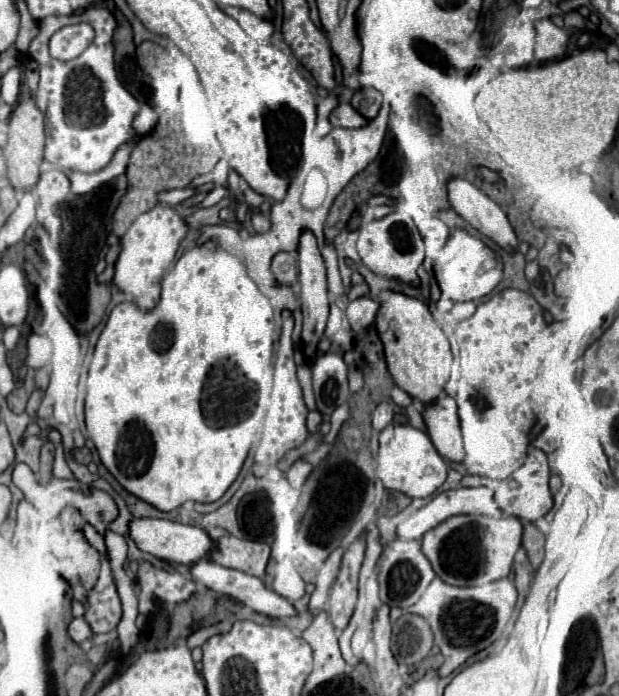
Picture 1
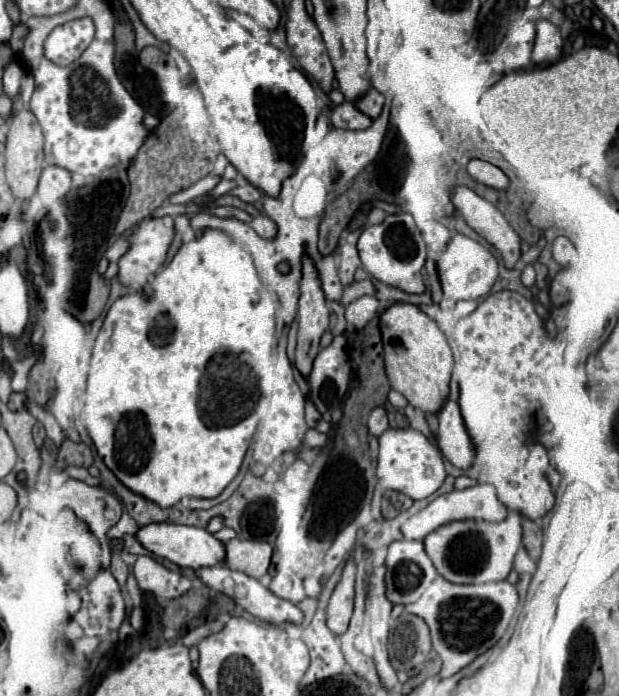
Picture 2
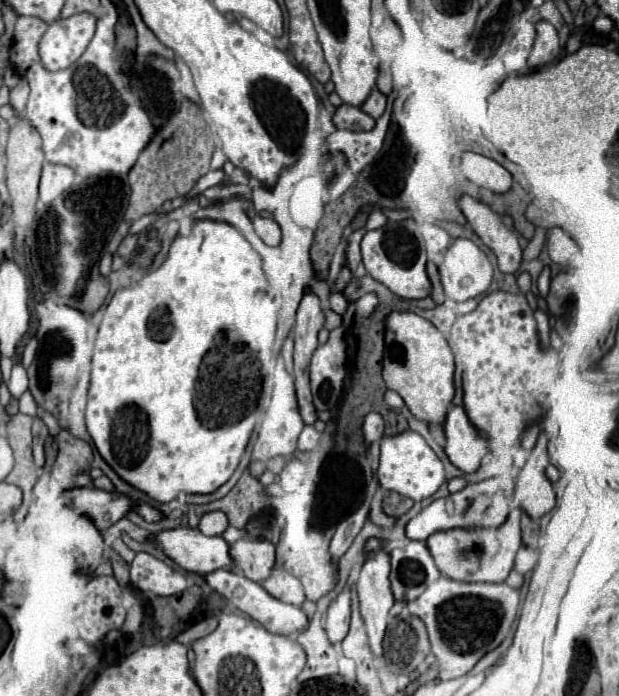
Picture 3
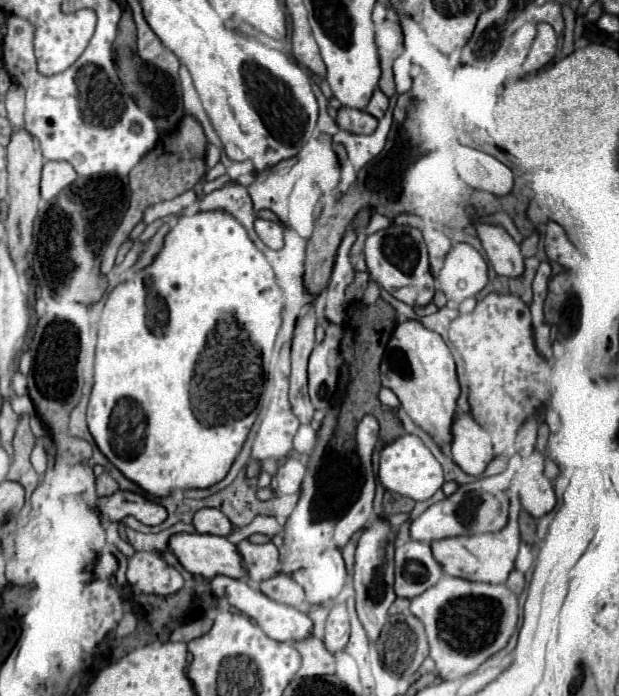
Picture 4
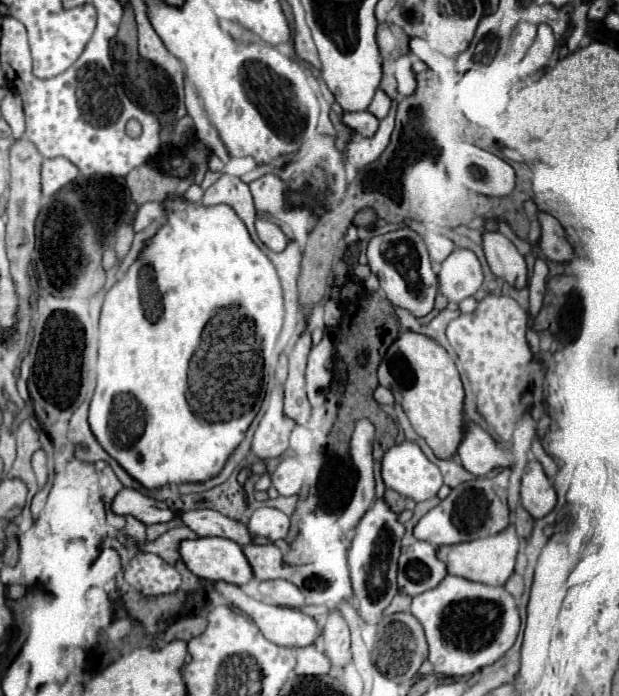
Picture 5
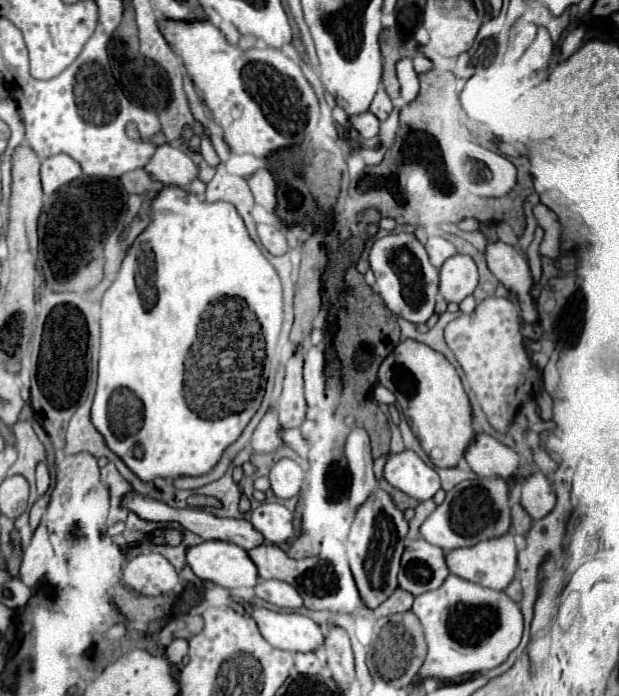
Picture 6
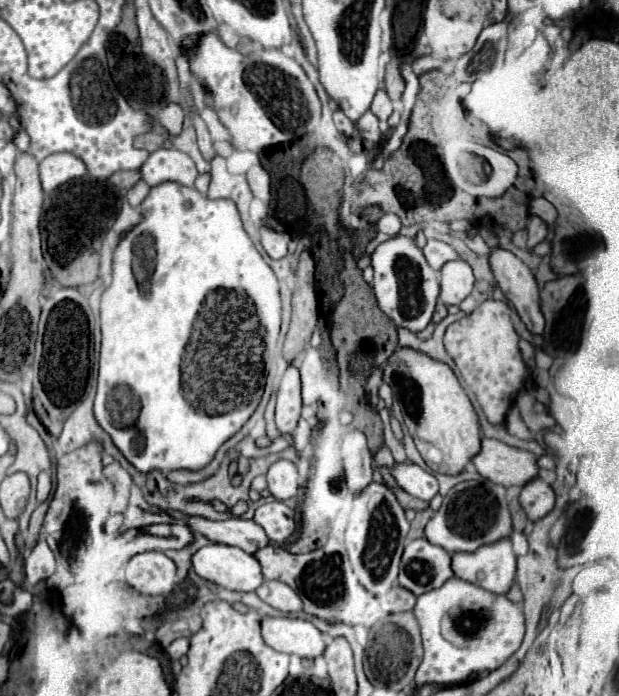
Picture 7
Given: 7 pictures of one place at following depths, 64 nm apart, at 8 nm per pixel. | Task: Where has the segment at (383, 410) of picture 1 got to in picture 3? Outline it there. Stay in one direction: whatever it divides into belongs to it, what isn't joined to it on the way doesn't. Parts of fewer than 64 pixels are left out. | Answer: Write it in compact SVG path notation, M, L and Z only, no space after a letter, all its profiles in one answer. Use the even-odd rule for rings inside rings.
M370 412L370 414L364 418L364 424L362 424L364 444L370 446L372 442L380 440L380 438L382 438L382 432L384 432L384 420L382 420L382 416L376 414L376 412Z

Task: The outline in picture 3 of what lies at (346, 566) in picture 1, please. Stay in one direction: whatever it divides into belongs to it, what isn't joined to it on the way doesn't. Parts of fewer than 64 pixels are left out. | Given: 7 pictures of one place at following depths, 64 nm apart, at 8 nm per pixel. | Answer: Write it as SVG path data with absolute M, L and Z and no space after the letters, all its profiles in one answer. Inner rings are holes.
M350 592L338 594L338 598L330 604L328 616L326 616L326 634L332 644L338 644L346 638L350 624Z

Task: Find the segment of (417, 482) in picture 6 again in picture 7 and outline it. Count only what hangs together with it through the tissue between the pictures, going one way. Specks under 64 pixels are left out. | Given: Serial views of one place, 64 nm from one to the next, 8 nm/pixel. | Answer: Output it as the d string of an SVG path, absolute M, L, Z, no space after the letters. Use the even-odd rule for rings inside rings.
M410 462L396 464L392 468L392 474L398 486L404 488L414 498L430 502L438 494L438 480L416 464L410 464Z

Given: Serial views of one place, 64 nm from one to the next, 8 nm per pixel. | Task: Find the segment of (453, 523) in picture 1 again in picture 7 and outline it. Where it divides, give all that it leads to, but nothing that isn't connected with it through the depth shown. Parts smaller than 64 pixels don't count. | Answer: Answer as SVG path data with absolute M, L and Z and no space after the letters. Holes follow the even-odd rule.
M504 538L492 546L480 546L480 550L472 554L454 554L452 570L456 578L494 594L506 594L516 578L516 556L510 540Z

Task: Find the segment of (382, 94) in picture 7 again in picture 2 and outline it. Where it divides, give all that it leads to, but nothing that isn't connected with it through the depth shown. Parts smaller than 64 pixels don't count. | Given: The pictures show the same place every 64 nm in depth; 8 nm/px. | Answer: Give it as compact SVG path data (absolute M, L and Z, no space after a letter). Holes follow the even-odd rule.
M370 88L370 90L356 102L356 108L358 108L360 112L364 112L366 116L370 116L372 120L380 116L382 106L384 106L384 96L382 96L378 90L374 90L374 88Z

